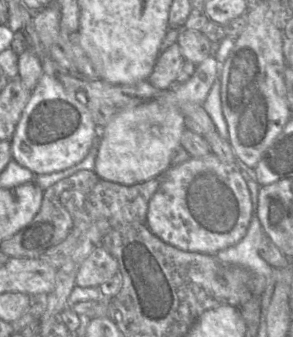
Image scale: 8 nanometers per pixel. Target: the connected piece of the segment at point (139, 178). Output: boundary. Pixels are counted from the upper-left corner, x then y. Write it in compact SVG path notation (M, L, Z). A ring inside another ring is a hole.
M211 55L196 65L193 76L187 82L176 83L171 88L162 90L156 99L118 113L101 128L94 168L97 176L127 186L161 176L171 166L171 158L181 146L181 136L186 129L179 103L202 105L215 80L219 78L219 68L216 57Z

